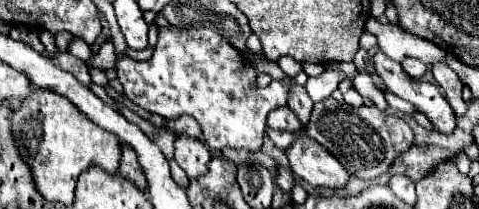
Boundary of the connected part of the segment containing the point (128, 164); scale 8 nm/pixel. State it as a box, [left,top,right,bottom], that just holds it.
[119,144,147,192]

